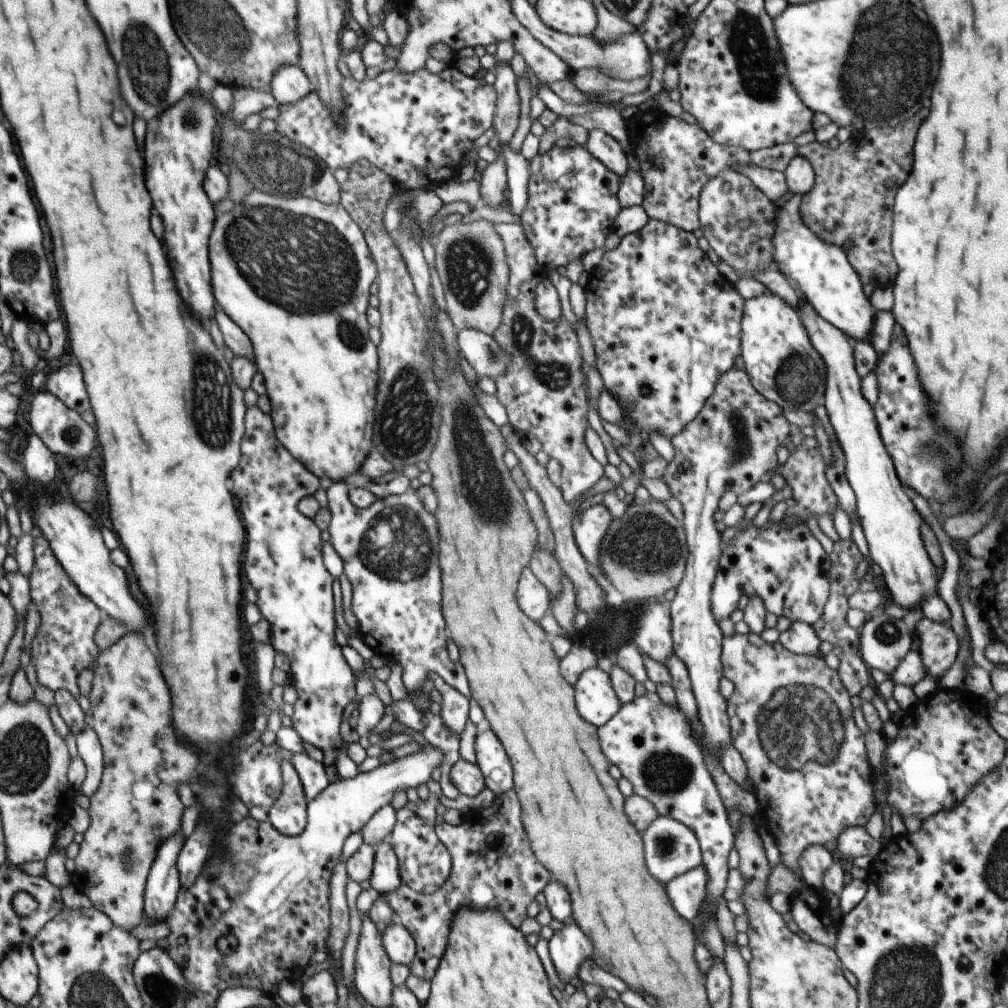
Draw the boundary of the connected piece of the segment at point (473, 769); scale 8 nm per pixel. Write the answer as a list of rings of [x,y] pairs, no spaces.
[[[462,758],[451,768],[450,774],[445,778],[445,785],[458,788],[466,796],[478,796],[485,786],[485,778],[476,763]]]

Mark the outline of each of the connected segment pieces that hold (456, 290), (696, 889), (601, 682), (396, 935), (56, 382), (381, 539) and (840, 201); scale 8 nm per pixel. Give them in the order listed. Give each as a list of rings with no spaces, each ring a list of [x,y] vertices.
[[[486,219],[446,225],[436,238],[435,263],[443,284],[447,315],[457,330],[473,328],[491,337],[500,326],[509,283],[509,264],[495,224]]]
[[[704,864],[674,877],[666,886],[668,896],[678,914],[682,914],[688,922],[698,918],[702,905],[707,898],[709,876]]]
[[[597,666],[580,675],[574,692],[580,716],[594,726],[606,724],[622,706],[609,674]]]
[[[397,921],[388,925],[381,934],[384,950],[393,964],[408,965],[416,956],[415,940],[406,927]]]
[[[66,365],[58,371],[50,371],[44,388],[57,396],[69,409],[83,413],[92,410],[82,380],[80,366]]]
[[[332,483],[327,490],[328,509],[331,512],[329,524],[330,544],[341,556],[344,574],[353,588],[350,604],[359,622],[358,634],[376,655],[383,655],[389,661],[402,666],[403,682],[410,691],[409,698],[421,693],[422,683],[428,672],[437,672],[450,686],[459,690],[470,700],[470,688],[460,662],[452,662],[446,650],[446,622],[442,616],[442,572],[438,566],[438,526],[432,512],[424,508],[416,490],[410,488],[399,495],[387,495],[368,508],[355,507],[349,499],[346,483]]]
[[[920,108],[918,114],[906,122],[896,126],[872,127],[850,135],[849,139],[839,144],[838,148],[826,148],[821,143],[813,141],[800,145],[798,155],[806,157],[813,166],[816,182],[814,186],[802,196],[799,206],[802,222],[828,244],[842,247],[846,240],[852,239],[854,247],[847,251],[847,257],[854,270],[859,274],[862,284],[872,286],[892,285],[897,275],[897,262],[891,249],[891,232],[893,227],[895,190],[886,187],[888,180],[894,180],[895,186],[900,188],[911,171],[913,165],[913,146],[916,132],[924,118],[928,116],[928,108]]]

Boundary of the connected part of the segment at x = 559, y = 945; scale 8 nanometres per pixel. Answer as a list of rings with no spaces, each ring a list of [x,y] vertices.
[[[566,924],[556,931],[548,946],[558,978],[565,984],[578,978],[580,963],[593,956],[593,944],[577,924]]]

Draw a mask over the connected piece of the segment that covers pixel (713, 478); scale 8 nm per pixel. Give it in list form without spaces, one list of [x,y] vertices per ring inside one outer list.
[[[734,366],[718,377],[713,395],[706,400],[698,416],[689,422],[681,433],[670,439],[675,456],[667,464],[662,480],[667,484],[672,497],[682,503],[683,525],[689,548],[683,579],[676,588],[674,600],[668,604],[671,615],[671,637],[675,654],[684,661],[688,669],[701,721],[705,728],[705,739],[709,744],[709,749],[718,756],[721,746],[732,743],[732,734],[727,713],[727,700],[720,693],[719,687],[720,679],[723,677],[721,661],[723,635],[711,609],[712,585],[723,551],[722,535],[714,525],[714,513],[718,510],[718,501],[724,492],[732,490],[737,495],[744,494],[754,484],[760,482],[762,474],[766,474],[768,470],[774,471],[778,467],[776,450],[778,446],[785,445],[789,434],[790,422],[783,410],[752,386],[745,370]]]

